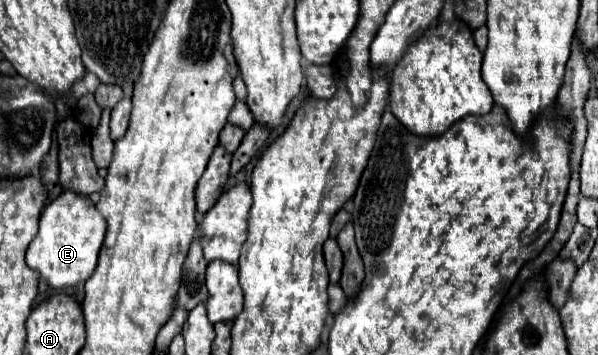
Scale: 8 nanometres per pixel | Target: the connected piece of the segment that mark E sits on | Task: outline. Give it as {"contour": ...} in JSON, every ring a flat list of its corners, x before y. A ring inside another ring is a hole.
{"contour":[[64,190,44,208,40,216,40,230,28,246,26,262,52,288,74,286,78,282,86,282,92,276,104,236,106,236,106,220,98,214,90,198,74,190]]}

